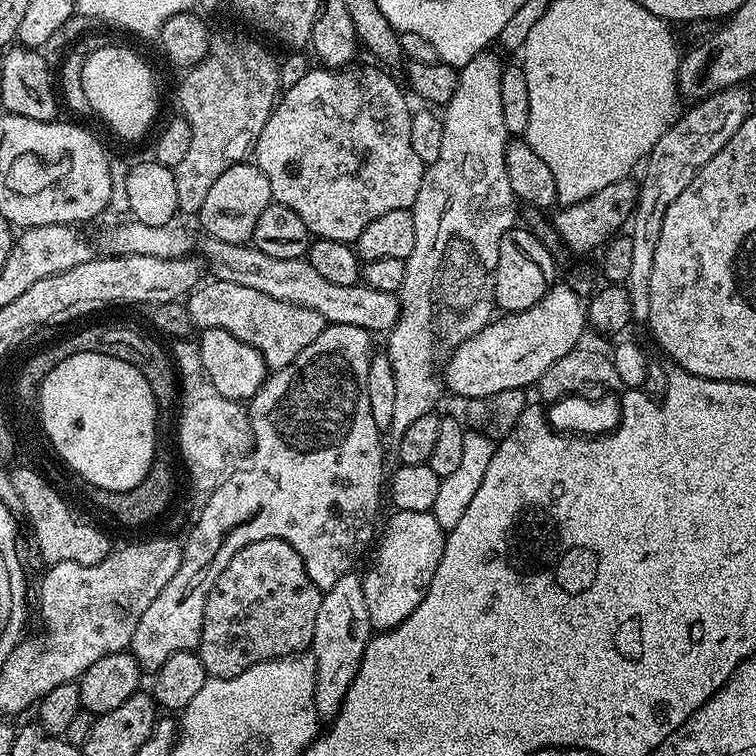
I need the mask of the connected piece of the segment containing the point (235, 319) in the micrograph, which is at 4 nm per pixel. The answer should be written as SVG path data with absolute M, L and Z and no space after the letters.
M215 278L201 283L187 297L186 309L197 329L217 328L234 334L242 342L254 346L258 354L267 362L269 369L285 368L322 334L326 326L322 314L310 310L306 306L294 306L290 302L282 302L278 298L270 298L270 294L262 294L262 290L250 290L250 286L238 286L234 282L226 282Z

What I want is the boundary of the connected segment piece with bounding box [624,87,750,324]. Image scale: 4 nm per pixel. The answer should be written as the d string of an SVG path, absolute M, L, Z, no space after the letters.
M739 87L723 88L713 96L695 101L689 112L687 109L677 116L643 161L644 177L638 180L640 198L632 212L630 231L627 233L630 238L630 278L624 284L630 294L635 323L647 323L649 318L651 271L654 270L654 253L658 237L662 235L662 218L666 218L666 209L674 198L678 198L678 194L682 194L682 190L686 190L686 186L690 186L690 182L694 182L698 170L702 170L702 166L706 166L706 162L710 162L710 158L714 158L714 154L718 154L730 138L734 138L738 126L742 126L750 115L748 100L740 91Z

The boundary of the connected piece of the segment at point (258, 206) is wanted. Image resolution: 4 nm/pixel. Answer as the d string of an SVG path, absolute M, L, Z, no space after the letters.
M241 162L230 166L216 179L214 186L206 193L198 213L200 224L207 235L214 240L231 244L247 244L254 234L254 226L258 226L258 218L262 210L273 203L270 181L255 162Z

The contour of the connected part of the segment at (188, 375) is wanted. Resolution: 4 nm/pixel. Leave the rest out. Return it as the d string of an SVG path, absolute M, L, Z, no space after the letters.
M175 339L171 345L173 346L172 348L170 346L170 354L174 359L174 363L177 368L178 384L180 387L180 395L178 398L178 413L180 412L180 416L178 418L178 448L180 450L182 460L188 470L188 476L192 482L195 492L200 495L200 498L207 498L211 496L218 486L222 485L223 482L228 480L228 477L233 472L237 471L241 467L240 462L243 459L245 461L251 455L252 450L255 447L252 436L252 422L248 416L247 409L239 401L223 397L222 394L215 389L214 384L210 382L208 376L205 374L205 366L202 364L200 345L195 339Z

